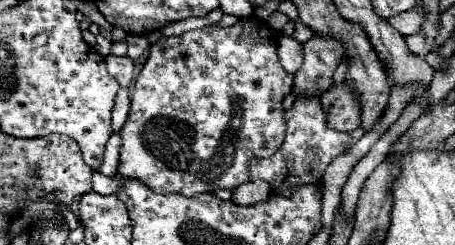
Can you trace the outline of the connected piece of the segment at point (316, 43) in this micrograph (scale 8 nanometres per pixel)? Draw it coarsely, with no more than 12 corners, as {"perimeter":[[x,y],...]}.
{"perimeter":[[313,36],[295,74],[295,92],[331,88],[343,46]]}

